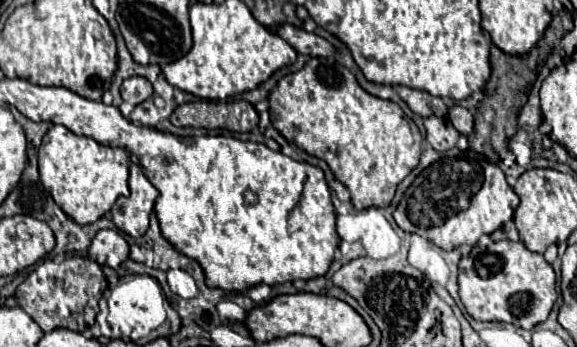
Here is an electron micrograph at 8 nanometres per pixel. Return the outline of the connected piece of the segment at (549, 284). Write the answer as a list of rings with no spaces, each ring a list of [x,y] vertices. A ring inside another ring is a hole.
[[[497,241],[487,249],[477,245],[459,263],[459,297],[475,321],[497,321],[511,323],[521,329],[533,329],[549,317],[557,299],[555,273],[543,255],[529,251],[523,241]],[[517,293],[529,295],[519,297]],[[523,297],[529,297],[529,301],[521,311]]]

